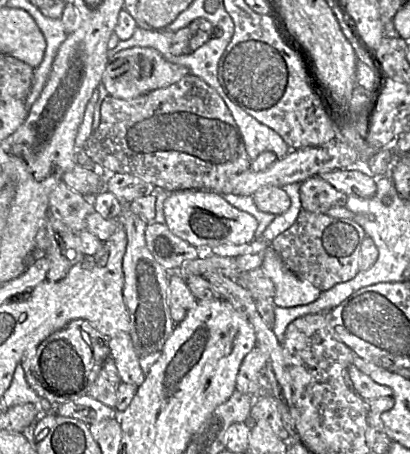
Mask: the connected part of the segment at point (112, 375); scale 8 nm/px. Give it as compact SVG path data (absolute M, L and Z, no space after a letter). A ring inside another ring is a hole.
M108 357L103 362L87 395L100 401L102 404L115 409L117 390L121 383L122 381L114 360Z

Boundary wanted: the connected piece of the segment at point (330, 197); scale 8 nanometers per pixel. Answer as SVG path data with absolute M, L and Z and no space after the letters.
M319 175L312 176L300 184L302 210L324 213L333 207L345 206L348 195L337 190Z

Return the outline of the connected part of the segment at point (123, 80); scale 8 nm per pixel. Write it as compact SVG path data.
M131 47L119 51L109 59L101 84L110 96L131 99L159 88L168 87L189 73L187 67L170 62L153 48Z

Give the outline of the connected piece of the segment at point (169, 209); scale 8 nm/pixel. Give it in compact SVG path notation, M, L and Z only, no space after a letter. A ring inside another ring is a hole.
M202 190L171 192L164 201L163 210L165 225L169 230L197 248L209 249L222 244L248 244L256 238L258 226L256 218L233 207L216 192Z

